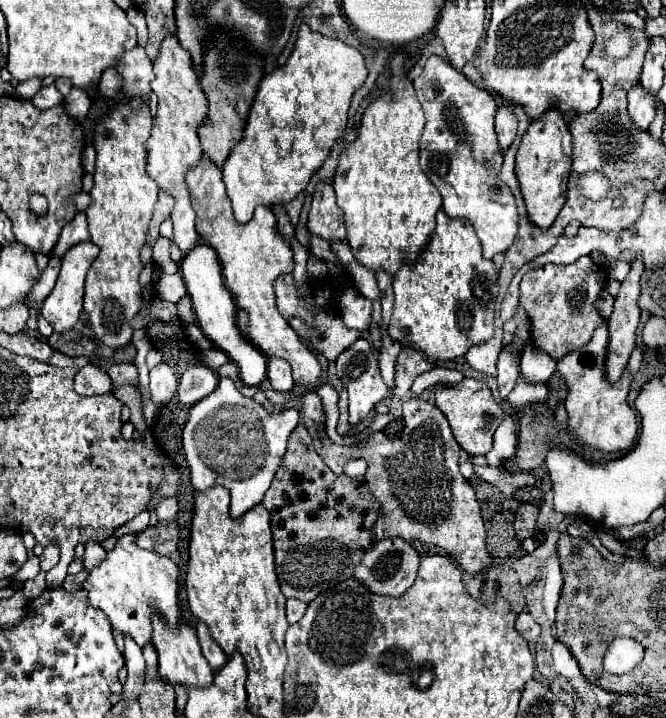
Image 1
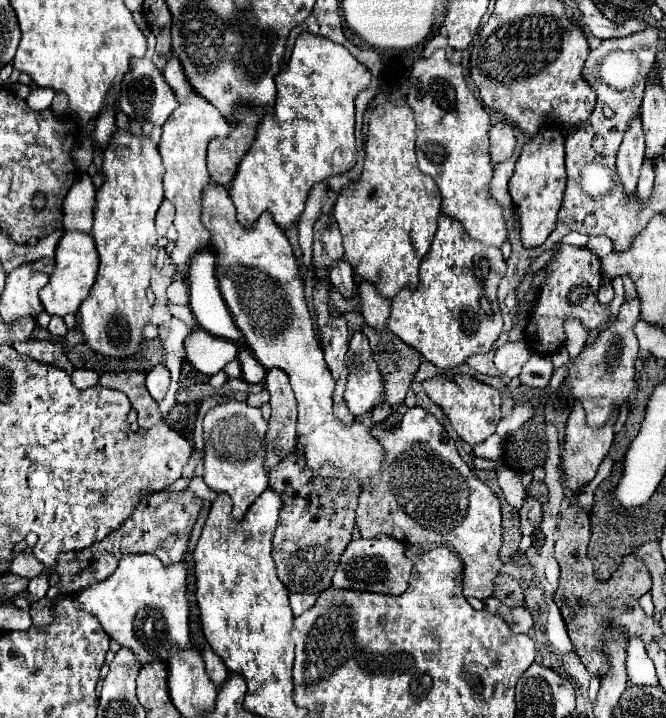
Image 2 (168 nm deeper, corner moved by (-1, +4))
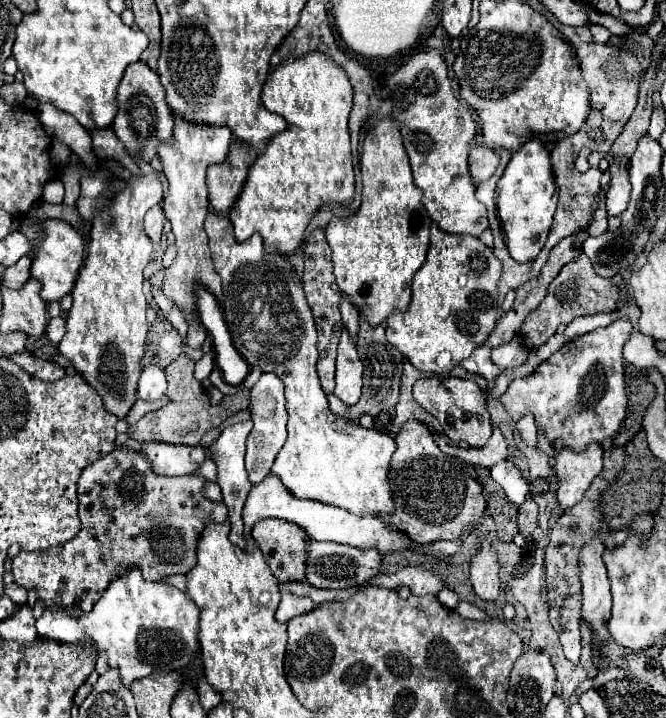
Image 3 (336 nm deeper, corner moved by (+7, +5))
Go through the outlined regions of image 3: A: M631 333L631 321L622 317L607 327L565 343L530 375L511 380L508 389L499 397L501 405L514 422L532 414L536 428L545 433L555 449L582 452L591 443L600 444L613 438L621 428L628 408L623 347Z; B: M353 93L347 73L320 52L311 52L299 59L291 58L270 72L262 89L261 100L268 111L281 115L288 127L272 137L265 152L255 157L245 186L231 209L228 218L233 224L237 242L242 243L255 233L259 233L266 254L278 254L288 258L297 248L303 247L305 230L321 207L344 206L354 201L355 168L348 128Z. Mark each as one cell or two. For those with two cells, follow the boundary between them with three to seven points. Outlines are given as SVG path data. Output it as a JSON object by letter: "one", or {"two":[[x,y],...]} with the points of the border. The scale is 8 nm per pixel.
{"A":"one","B":"one"}

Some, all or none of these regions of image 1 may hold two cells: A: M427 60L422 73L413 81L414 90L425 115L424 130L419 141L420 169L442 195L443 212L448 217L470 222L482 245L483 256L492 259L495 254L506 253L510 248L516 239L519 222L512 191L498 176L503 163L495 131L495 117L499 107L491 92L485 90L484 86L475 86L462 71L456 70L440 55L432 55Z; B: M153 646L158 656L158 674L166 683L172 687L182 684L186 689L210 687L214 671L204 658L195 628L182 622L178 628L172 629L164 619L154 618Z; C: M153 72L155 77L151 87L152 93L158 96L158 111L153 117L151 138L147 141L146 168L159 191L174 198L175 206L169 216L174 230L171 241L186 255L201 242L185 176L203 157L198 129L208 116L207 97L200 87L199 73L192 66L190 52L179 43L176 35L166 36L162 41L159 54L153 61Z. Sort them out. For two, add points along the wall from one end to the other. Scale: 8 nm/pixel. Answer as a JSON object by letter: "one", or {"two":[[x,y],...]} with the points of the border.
{"A":"one","B":"one","C":"one"}

